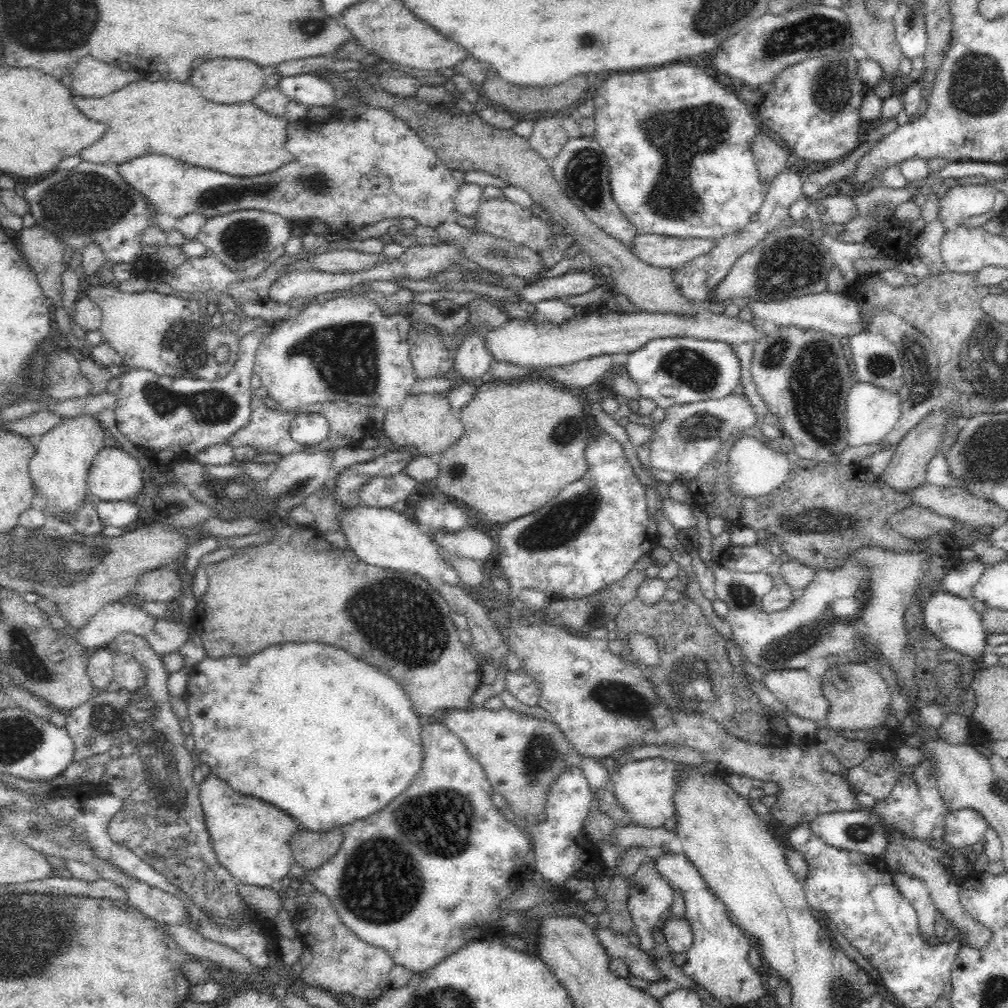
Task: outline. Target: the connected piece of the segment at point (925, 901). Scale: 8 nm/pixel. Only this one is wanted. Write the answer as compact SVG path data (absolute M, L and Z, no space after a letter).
M894 871L893 882L900 891L901 896L912 904L916 910L920 934L928 941L935 935L937 908L928 893L926 886L916 878L901 871Z

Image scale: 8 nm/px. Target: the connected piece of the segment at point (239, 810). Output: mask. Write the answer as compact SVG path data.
M210 774L199 784L206 830L218 862L239 882L257 888L277 887L290 874L295 863L291 851L292 835L303 827L288 813L259 798L237 793Z

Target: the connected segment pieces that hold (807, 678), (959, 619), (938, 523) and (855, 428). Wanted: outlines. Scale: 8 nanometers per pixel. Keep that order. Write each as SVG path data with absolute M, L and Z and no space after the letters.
M806 669L774 670L764 674L764 685L782 702L789 712L800 718L823 723L828 714L828 700L821 692L821 679L812 677Z
M938 590L923 606L923 618L928 630L952 650L972 656L976 660L989 650L986 643L987 632L984 630L981 615L972 607L969 599Z
M912 503L897 511L889 523L900 535L917 540L925 539L936 532L954 532L960 523L940 516L919 504Z
M855 380L846 398L847 444L851 447L880 444L898 424L902 416L900 392L892 392L872 383Z

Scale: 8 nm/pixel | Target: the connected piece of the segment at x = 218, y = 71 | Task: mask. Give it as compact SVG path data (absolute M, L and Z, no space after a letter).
M216 58L206 60L192 72L192 84L200 90L204 98L218 104L250 103L265 88L264 81L269 71L258 64L238 58Z

